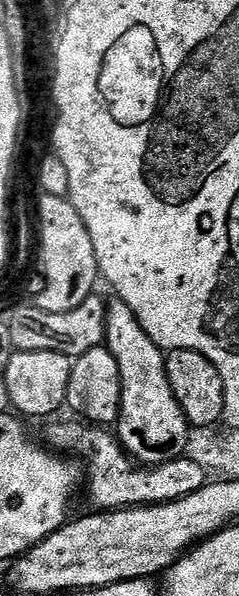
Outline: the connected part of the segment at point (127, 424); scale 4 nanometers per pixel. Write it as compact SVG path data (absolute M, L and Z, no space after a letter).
M110 300L105 307L105 348L115 355L121 380L121 414L115 422L115 436L134 462L156 467L182 456L191 426L167 383L165 353L143 331L135 311L127 303Z

